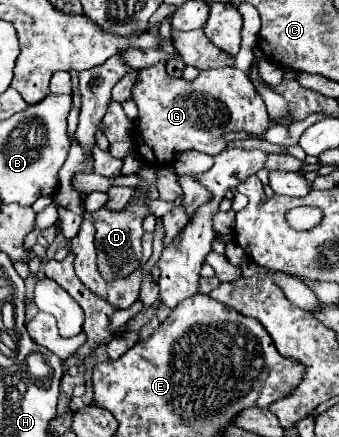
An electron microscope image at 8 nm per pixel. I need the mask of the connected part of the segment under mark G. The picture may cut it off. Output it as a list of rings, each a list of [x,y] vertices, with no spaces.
[[[154,63],[140,71],[132,97],[138,103],[138,119],[134,123],[138,131],[142,129],[138,135],[138,153],[148,165],[156,163],[156,167],[172,165],[176,155],[188,149],[216,155],[226,149],[222,137],[230,131],[252,133],[260,139],[270,125],[264,101],[256,95],[248,75],[236,67],[200,71],[192,83],[186,83],[168,77],[164,63]]]

